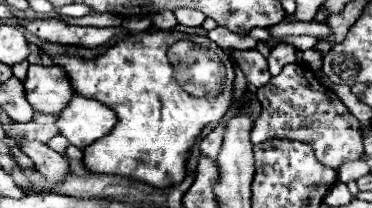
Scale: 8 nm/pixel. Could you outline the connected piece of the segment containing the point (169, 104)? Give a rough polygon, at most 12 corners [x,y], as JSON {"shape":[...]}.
{"shape":[[168,30],[96,58],[56,54],[76,92],[118,114],[84,150],[94,174],[180,184],[198,134],[232,106],[174,80]]}

